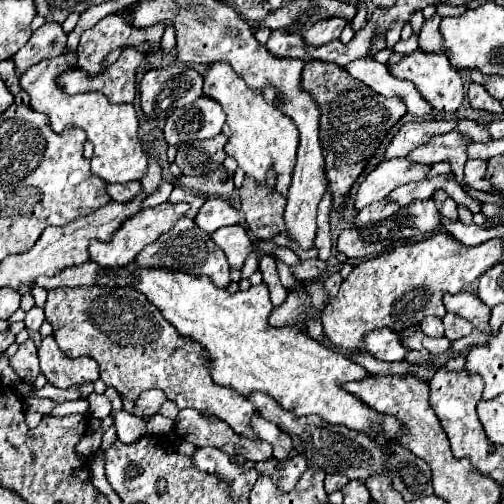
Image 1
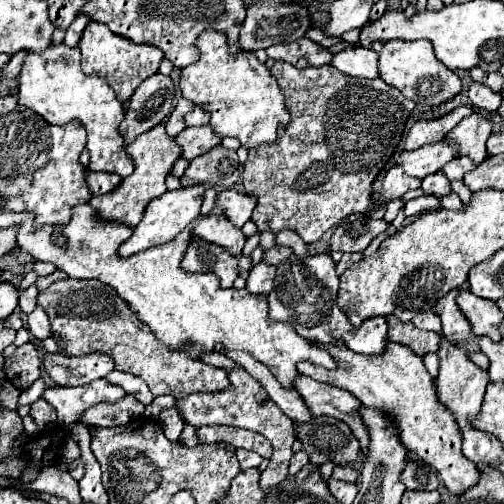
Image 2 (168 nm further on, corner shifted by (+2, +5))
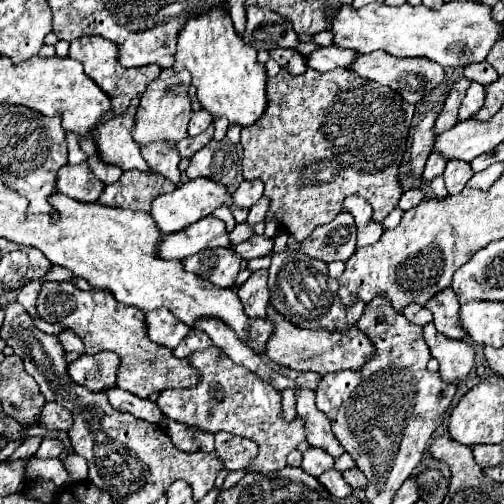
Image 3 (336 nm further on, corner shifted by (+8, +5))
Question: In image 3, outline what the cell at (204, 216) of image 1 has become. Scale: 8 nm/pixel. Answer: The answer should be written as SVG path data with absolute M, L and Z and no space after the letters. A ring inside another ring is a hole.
M244 181L244 183L240 183L240 187L236 191L230 193L230 199L236 207L250 209L262 197L262 191L264 191L262 181Z

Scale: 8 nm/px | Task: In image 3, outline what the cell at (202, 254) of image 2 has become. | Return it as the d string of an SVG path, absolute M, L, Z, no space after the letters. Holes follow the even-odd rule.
M232 247L206 249L182 261L184 269L196 273L202 279L208 279L216 287L234 287L236 275L240 271L240 255Z

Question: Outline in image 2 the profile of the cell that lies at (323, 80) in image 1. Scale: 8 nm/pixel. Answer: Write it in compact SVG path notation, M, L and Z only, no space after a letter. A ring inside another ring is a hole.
M276 61L272 65L272 75L286 95L286 107L290 109L292 119L286 129L278 133L276 141L250 149L248 161L244 163L244 189L258 197L252 221L258 225L258 231L270 227L278 233L288 227L306 243L314 243L350 213L368 213L372 209L372 183L394 155L406 119L416 103L406 99L398 89L386 85L382 79L350 77L332 65L294 69L284 61Z

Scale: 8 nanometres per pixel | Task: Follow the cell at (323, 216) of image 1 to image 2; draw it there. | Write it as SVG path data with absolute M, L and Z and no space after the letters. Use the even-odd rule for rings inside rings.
M282 229L276 233L276 245L290 247L296 255L306 255L306 243L291 229Z

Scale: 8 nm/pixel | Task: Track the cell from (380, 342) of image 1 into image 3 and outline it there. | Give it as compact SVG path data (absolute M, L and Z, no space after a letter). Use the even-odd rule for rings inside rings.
M282 233L274 239L272 249L272 263L268 269L268 289L270 289L270 305L288 321L292 321L300 329L328 329L346 333L354 327L364 313L364 303L356 303L346 307L338 299L338 283L336 279L328 277L328 267L324 261L306 257L300 251L288 249L288 233Z

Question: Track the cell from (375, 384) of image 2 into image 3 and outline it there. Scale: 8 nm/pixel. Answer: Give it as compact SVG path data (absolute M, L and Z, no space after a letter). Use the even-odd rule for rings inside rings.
M272 307L268 309L268 315L272 315L272 321L276 321L276 333L268 339L266 345L266 355L282 367L294 369L294 371L314 371L318 375L326 373L338 373L344 369L360 371L370 357L374 357L376 347L370 341L366 333L360 333L360 329L352 329L352 333L332 333L326 329L314 329L314 331L304 331L280 317Z

